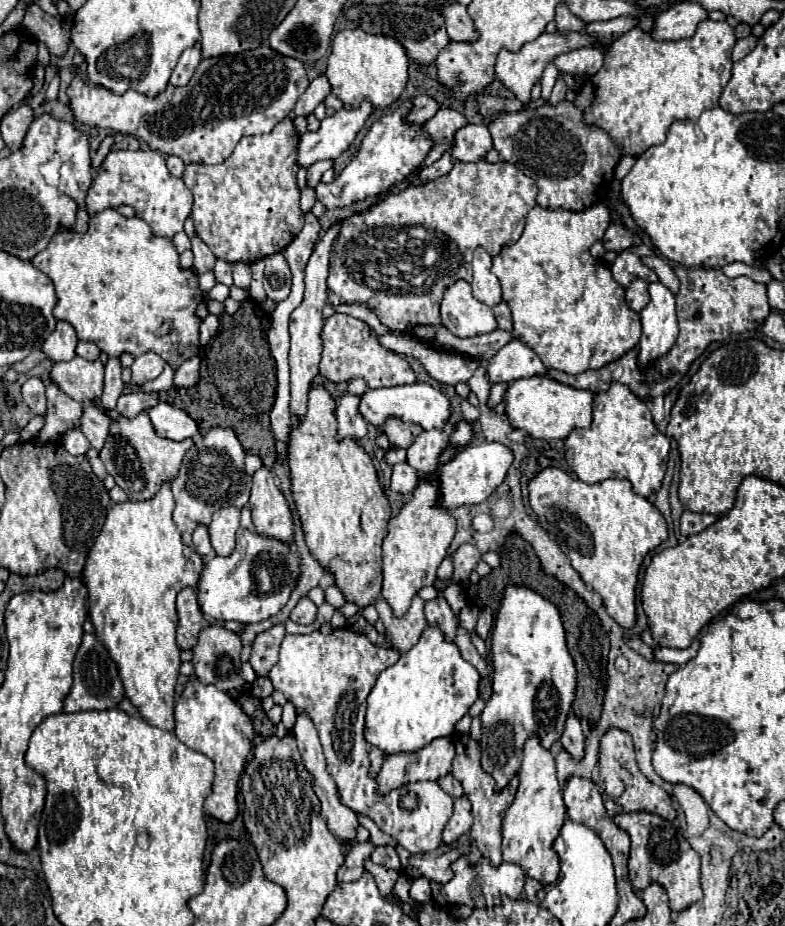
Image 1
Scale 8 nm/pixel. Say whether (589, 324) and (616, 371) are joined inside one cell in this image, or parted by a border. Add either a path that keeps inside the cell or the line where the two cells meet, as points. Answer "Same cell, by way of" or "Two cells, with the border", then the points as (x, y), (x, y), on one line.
Two cells, with the border (546, 369), (560, 370), (565, 372), (565, 374), (580, 374), (585, 372), (585, 370), (603, 368), (603, 366), (624, 356), (629, 350), (638, 347)

